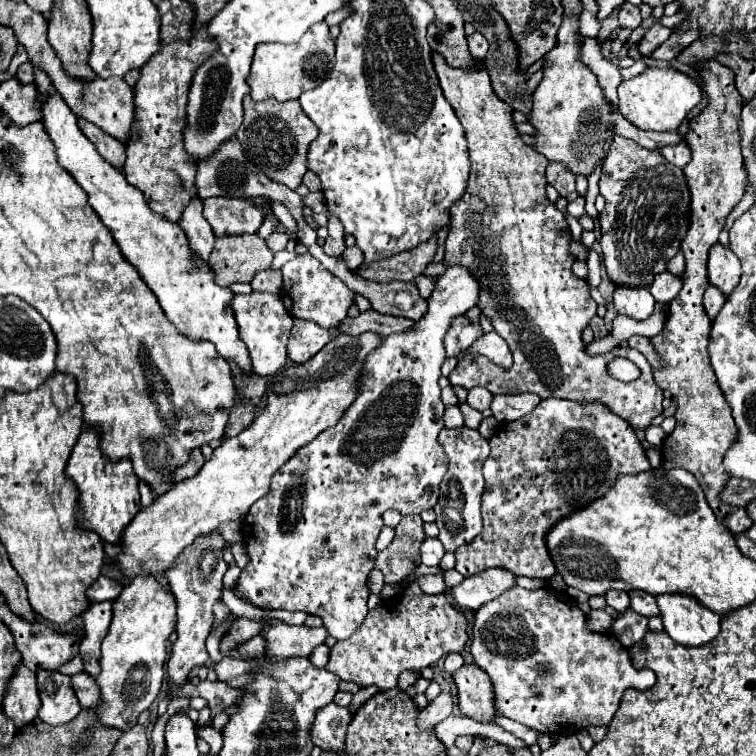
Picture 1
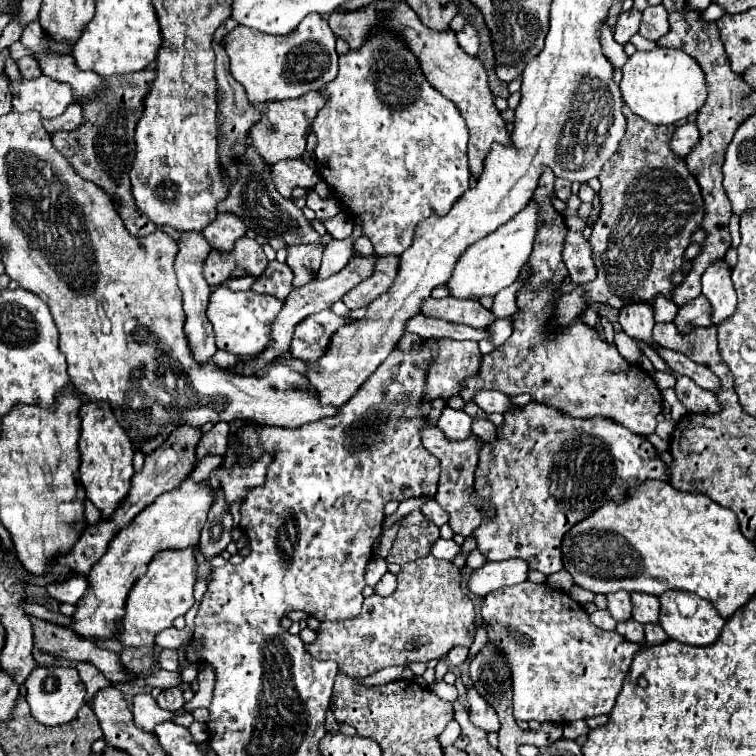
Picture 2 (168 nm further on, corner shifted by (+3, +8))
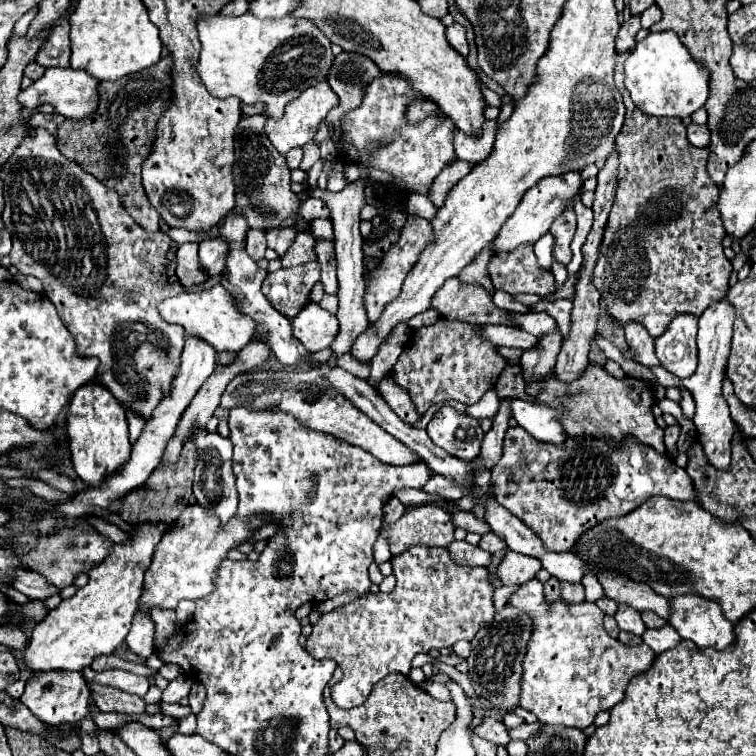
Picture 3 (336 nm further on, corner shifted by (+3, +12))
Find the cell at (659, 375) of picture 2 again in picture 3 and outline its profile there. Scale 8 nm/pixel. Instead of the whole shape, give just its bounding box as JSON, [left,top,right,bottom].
[681,300,737,470]

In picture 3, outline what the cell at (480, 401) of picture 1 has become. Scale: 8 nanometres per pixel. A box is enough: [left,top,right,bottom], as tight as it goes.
[511,398,569,446]

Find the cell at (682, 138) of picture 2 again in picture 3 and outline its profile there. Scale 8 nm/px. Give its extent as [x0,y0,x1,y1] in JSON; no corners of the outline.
[687,124,711,148]

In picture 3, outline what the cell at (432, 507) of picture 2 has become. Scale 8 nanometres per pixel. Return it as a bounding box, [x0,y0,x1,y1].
[453,511,491,536]

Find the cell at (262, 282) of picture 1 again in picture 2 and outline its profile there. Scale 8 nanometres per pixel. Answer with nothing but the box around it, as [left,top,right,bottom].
[251,260,293,300]

